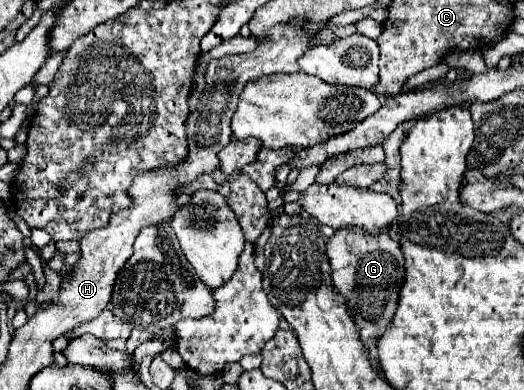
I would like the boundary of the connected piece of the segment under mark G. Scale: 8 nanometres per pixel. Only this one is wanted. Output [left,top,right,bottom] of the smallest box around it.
[327,231,405,345]

